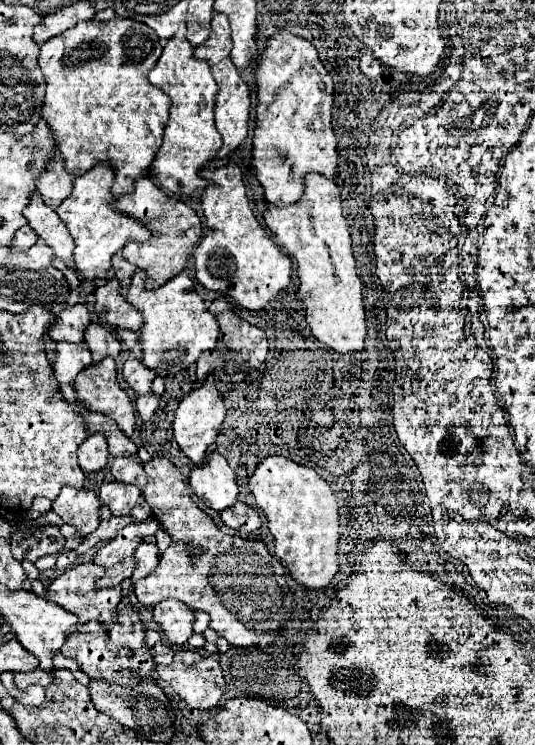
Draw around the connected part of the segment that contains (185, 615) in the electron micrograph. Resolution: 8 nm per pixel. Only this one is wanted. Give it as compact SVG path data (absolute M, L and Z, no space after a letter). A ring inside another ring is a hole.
M168 599L156 605L152 609L152 617L160 625L160 629L166 633L172 645L184 645L194 633L192 631L192 623L194 623L192 611L176 599Z

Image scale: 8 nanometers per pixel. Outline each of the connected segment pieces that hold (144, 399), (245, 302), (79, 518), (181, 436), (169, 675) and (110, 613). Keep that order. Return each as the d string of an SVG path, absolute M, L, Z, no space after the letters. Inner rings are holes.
M148 393L148 395L142 395L136 399L136 411L144 423L150 421L150 417L156 413L156 409L158 409L158 397L156 395Z
M236 165L202 169L202 177L208 181L202 193L206 235L194 251L194 275L206 289L224 293L234 309L260 310L288 285L254 285L254 281L290 281L290 257L280 253L250 211L242 173Z
M64 485L58 499L52 503L52 509L64 519L64 523L74 525L82 535L90 535L100 523L100 499L90 489L74 489Z
M212 375L207 377L200 389L194 389L182 397L175 412L172 431L178 447L186 453L186 457L192 463L200 465L204 461L204 455L206 455L208 447L214 443L224 417L226 417L226 407L222 403L222 397L216 389L215 379Z
M176 651L174 661L166 667L156 667L156 673L160 679L164 679L168 685L172 685L172 689L192 707L192 709L214 709L220 701L220 697L224 695L224 675L222 669L218 665L218 661L214 661L210 655L202 655L200 651Z
M82 563L82 565L76 565L64 573L60 573L48 587L48 593L46 593L46 599L50 599L52 603L58 603L60 607L64 607L66 611L74 613L80 623L88 623L88 621L98 621L98 623L104 623L104 625L110 625L116 621L116 615L118 615L118 603L122 601L122 589L120 585L118 587L112 587L112 589L94 589L94 581L98 577L102 577L104 569L94 565L94 563Z

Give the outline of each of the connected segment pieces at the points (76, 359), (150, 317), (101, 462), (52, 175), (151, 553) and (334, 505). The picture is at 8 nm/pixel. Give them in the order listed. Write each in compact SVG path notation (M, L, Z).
M56 343L56 359L54 359L54 375L60 385L74 385L76 375L92 365L92 357L84 343Z
M136 271L132 275L132 283L126 289L124 297L144 315L142 329L138 331L140 351L142 351L142 365L146 365L152 371L162 371L166 375L184 371L188 365L192 365L200 353L212 351L216 347L218 339L218 323L214 315L206 309L204 301L194 291L194 281L190 279L188 271L182 271L174 279L170 279L166 285L158 289L144 289L144 271Z
M102 433L88 435L80 445L78 445L78 465L86 473L94 473L104 469L108 463L108 449L106 449L106 439Z
M54 155L50 165L46 165L46 171L38 177L38 193L46 205L56 209L64 197L72 191L72 177L64 169L64 161L60 155Z
M140 543L136 549L136 561L138 561L138 569L134 571L132 581L138 581L142 577L146 577L148 573L152 573L158 565L158 547L156 543Z
M270 455L260 461L250 477L250 493L266 515L266 527L276 541L276 557L288 567L288 573L306 589L326 589L338 573L338 501L330 485L304 465L286 457Z

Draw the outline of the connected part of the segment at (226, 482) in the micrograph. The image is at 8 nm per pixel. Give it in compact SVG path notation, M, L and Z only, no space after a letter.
M214 451L204 465L190 471L190 487L206 507L218 513L228 509L238 497L236 477L218 451Z

